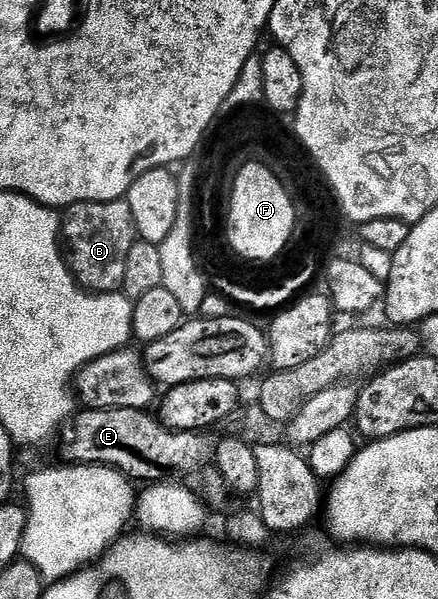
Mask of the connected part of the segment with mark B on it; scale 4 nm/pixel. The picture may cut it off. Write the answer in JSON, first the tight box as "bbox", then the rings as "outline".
{"bbox":[61,199,137,293],"outline":[[[126,199],[117,201],[82,201],[67,206],[61,217],[61,248],[67,258],[67,267],[84,289],[93,293],[114,293],[122,290],[125,279],[125,263],[129,251],[137,239],[133,211],[129,211]]]}

